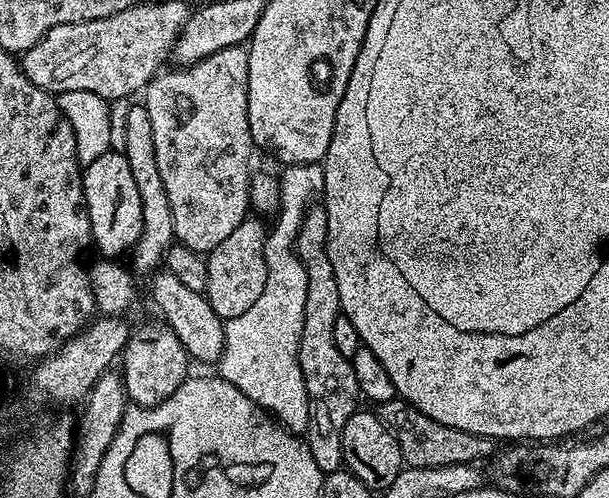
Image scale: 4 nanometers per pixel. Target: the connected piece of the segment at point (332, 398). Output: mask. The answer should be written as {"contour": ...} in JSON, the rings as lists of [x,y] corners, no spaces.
{"contour":[[[311,240],[298,249],[303,259],[307,275],[305,290],[305,322],[299,343],[299,365],[305,378],[305,390],[309,394],[309,426],[305,439],[313,454],[313,462],[326,474],[337,472],[344,467],[343,431],[345,422],[357,411],[361,404],[357,374],[353,374],[351,361],[337,346],[333,339],[333,325],[341,315],[337,278],[333,278],[333,262],[329,262],[324,241]]]}

